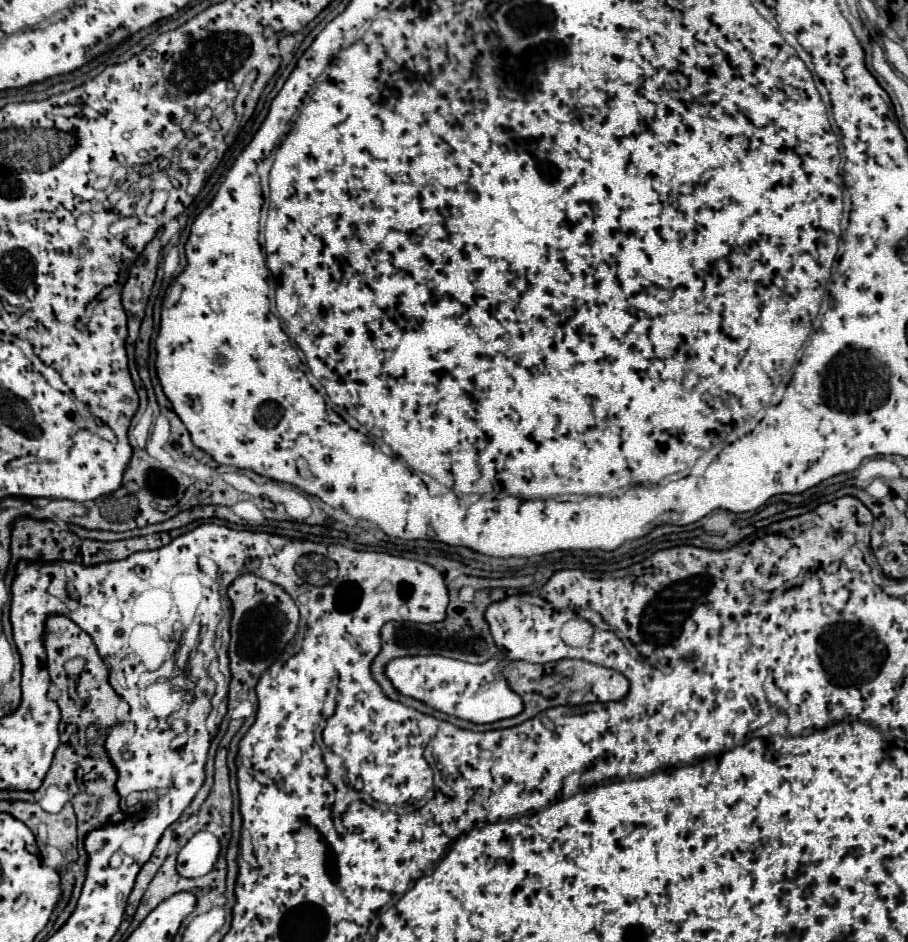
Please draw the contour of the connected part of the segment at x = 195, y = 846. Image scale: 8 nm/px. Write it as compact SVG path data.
M208 831L196 833L178 853L178 873L182 877L202 877L210 873L220 855L220 839Z

